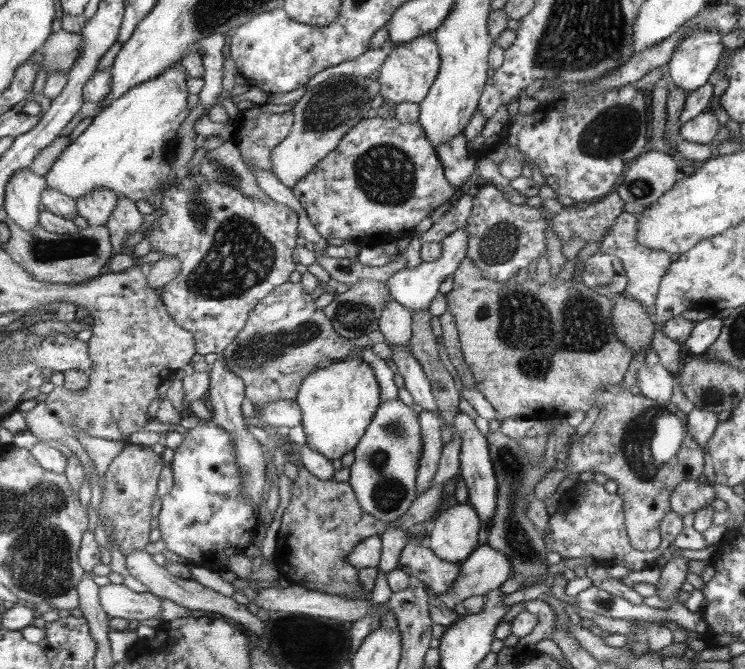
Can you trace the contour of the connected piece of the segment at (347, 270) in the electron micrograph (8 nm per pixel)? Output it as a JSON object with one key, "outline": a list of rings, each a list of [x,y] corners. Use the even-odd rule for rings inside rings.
{"outline":[[[316,252],[311,254],[307,259],[317,260],[322,268],[338,282],[352,285],[361,280],[379,280],[387,284],[389,278],[399,270],[406,268],[407,260],[404,253],[398,253],[396,259],[382,266],[370,266],[361,263],[357,257],[354,258],[332,258],[326,253]]]}

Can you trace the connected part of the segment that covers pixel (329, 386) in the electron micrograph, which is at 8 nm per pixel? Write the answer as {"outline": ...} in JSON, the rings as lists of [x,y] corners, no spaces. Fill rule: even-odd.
{"outline":[[[354,355],[313,371],[303,380],[296,402],[302,412],[306,445],[332,461],[354,451],[366,435],[366,426],[371,425],[380,408],[380,390],[370,364]]]}

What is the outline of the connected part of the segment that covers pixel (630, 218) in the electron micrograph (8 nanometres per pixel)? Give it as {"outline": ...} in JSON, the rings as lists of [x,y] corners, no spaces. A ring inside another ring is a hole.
{"outline":[[[622,212],[619,218],[615,220],[615,224],[608,230],[604,240],[602,240],[601,247],[598,252],[602,254],[610,254],[616,256],[622,261],[626,276],[627,276],[627,287],[625,288],[631,295],[634,295],[636,300],[640,301],[642,305],[649,306],[648,312],[651,306],[655,304],[657,294],[659,293],[659,286],[662,277],[666,274],[668,267],[673,263],[671,254],[664,252],[663,250],[652,250],[643,244],[640,244],[636,238],[637,231],[637,218],[635,214],[628,212]]]}

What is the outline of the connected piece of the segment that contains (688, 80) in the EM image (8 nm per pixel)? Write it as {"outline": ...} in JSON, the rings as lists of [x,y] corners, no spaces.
{"outline":[[[716,29],[690,31],[677,44],[674,54],[666,59],[666,75],[671,85],[683,88],[688,93],[703,87],[719,66],[722,52],[724,46],[720,44],[720,32]]]}

